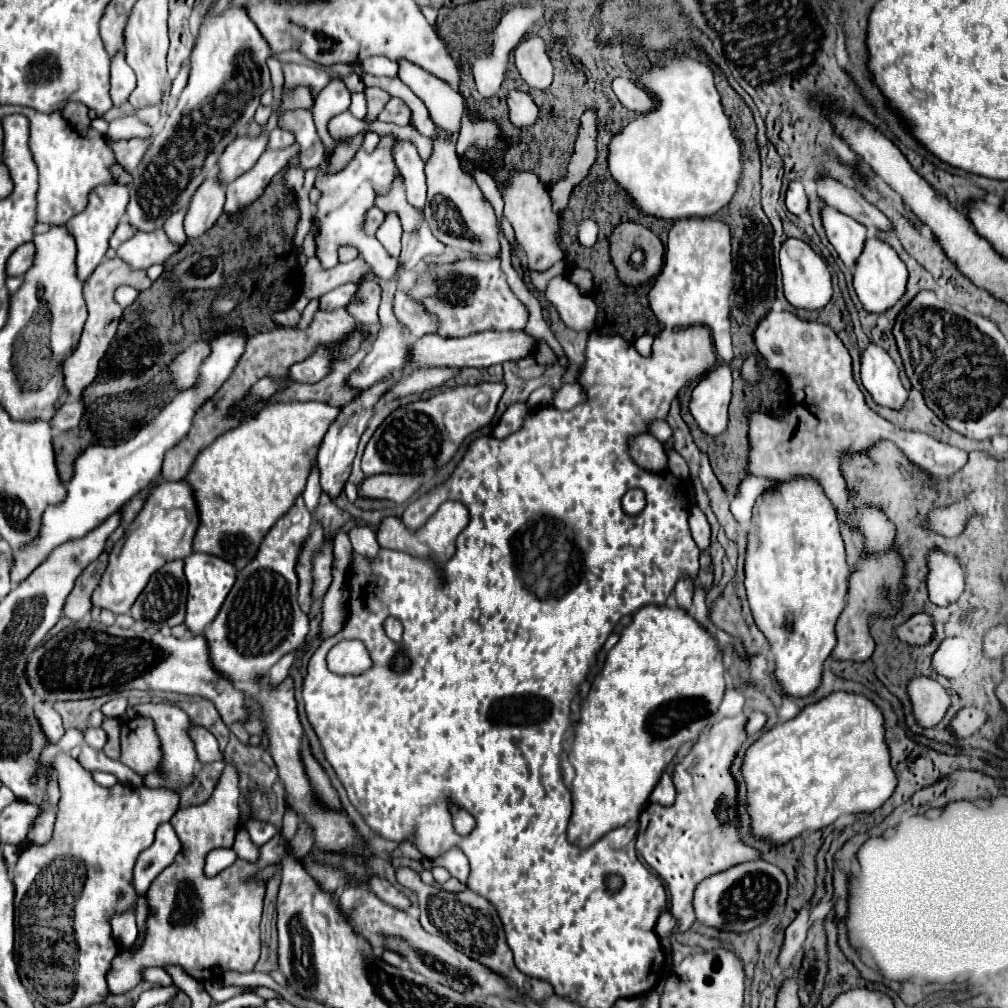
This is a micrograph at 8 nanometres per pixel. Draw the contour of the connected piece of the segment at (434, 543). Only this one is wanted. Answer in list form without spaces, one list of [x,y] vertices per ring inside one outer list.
[[[448,501],[416,533],[412,533],[412,531],[408,533],[408,529],[404,527],[402,519],[398,519],[398,517],[386,517],[380,523],[380,529],[378,529],[376,539],[378,539],[380,547],[384,547],[384,549],[402,551],[402,553],[408,553],[412,557],[434,557],[436,561],[442,561],[444,563],[444,561],[448,561],[454,555],[456,537],[462,533],[462,529],[468,525],[468,521],[470,521],[468,509],[462,503],[458,503],[458,501]]]

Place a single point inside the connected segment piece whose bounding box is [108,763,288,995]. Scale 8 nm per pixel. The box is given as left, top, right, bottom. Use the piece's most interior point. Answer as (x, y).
(181, 895)

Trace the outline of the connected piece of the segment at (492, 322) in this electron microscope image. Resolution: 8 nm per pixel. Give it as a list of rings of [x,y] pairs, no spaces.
[[[462,259],[450,267],[426,267],[422,281],[410,291],[440,321],[440,335],[466,337],[480,331],[516,331],[528,323],[528,309],[512,293],[498,259]]]

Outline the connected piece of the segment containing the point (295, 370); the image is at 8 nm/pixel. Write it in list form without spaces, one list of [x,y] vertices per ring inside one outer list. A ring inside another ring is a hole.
[[[318,347],[312,357],[308,357],[306,361],[290,367],[290,381],[316,383],[326,373],[330,373],[330,363],[332,363],[332,349]]]

